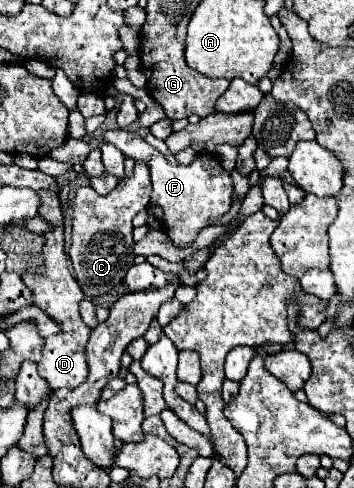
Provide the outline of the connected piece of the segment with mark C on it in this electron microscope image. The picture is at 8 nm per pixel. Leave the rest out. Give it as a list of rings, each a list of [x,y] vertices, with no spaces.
[[[136,164],[134,174],[124,178],[114,192],[98,196],[90,186],[80,186],[72,198],[72,240],[70,260],[76,270],[76,278],[84,284],[90,296],[110,294],[118,286],[128,268],[134,264],[134,240],[132,218],[138,210],[150,204],[150,172],[144,164]]]

